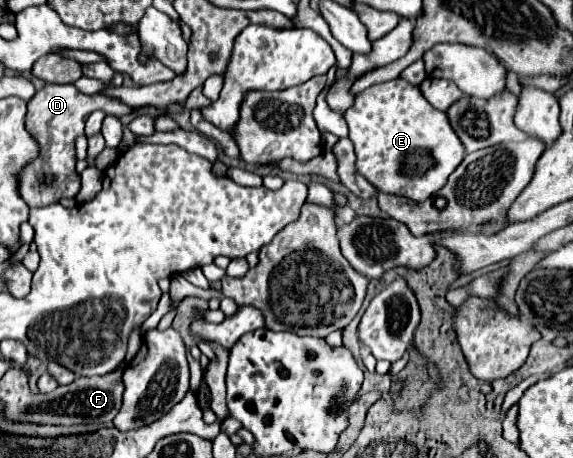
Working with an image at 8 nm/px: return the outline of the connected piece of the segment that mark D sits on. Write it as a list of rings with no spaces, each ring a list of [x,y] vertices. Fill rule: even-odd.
[[[45,85],[41,91],[35,93],[33,101],[27,103],[27,121],[29,129],[37,137],[41,145],[39,161],[33,161],[29,171],[21,175],[21,197],[29,207],[45,207],[57,203],[61,197],[75,197],[79,193],[79,173],[75,171],[75,137],[83,135],[85,117],[97,109],[105,111],[107,115],[123,117],[133,113],[135,109],[125,105],[115,97],[105,97],[103,93],[85,95],[75,85]]]

